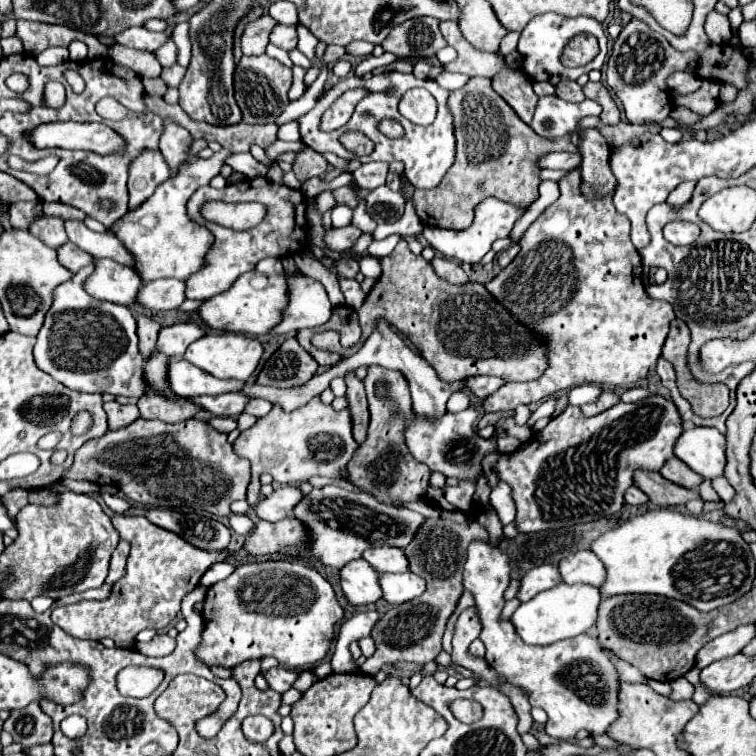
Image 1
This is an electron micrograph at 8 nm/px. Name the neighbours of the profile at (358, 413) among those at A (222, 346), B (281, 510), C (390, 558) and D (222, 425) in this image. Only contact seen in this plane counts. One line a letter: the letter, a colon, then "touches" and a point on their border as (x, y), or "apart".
A: apart
B: apart
C: apart
D: apart

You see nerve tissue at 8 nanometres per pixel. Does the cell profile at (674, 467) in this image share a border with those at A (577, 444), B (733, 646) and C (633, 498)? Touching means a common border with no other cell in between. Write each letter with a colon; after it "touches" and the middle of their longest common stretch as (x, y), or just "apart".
A: touches (666, 462)
B: apart
C: apart

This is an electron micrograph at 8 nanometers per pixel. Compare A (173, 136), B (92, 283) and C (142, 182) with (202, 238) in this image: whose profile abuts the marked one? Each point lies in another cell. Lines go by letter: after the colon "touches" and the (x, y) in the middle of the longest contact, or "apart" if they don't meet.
A: touches (179, 165)
B: touches (138, 274)
C: touches (151, 193)

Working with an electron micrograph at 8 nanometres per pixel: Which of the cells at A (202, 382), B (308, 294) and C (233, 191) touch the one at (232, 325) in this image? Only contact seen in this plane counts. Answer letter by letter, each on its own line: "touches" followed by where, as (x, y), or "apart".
A: apart
B: touches (286, 304)
C: touches (241, 274)

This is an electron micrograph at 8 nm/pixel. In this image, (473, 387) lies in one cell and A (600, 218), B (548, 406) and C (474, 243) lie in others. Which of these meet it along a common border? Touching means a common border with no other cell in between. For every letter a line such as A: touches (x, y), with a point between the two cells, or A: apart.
A: touches (494, 391)
B: apart
C: apart

